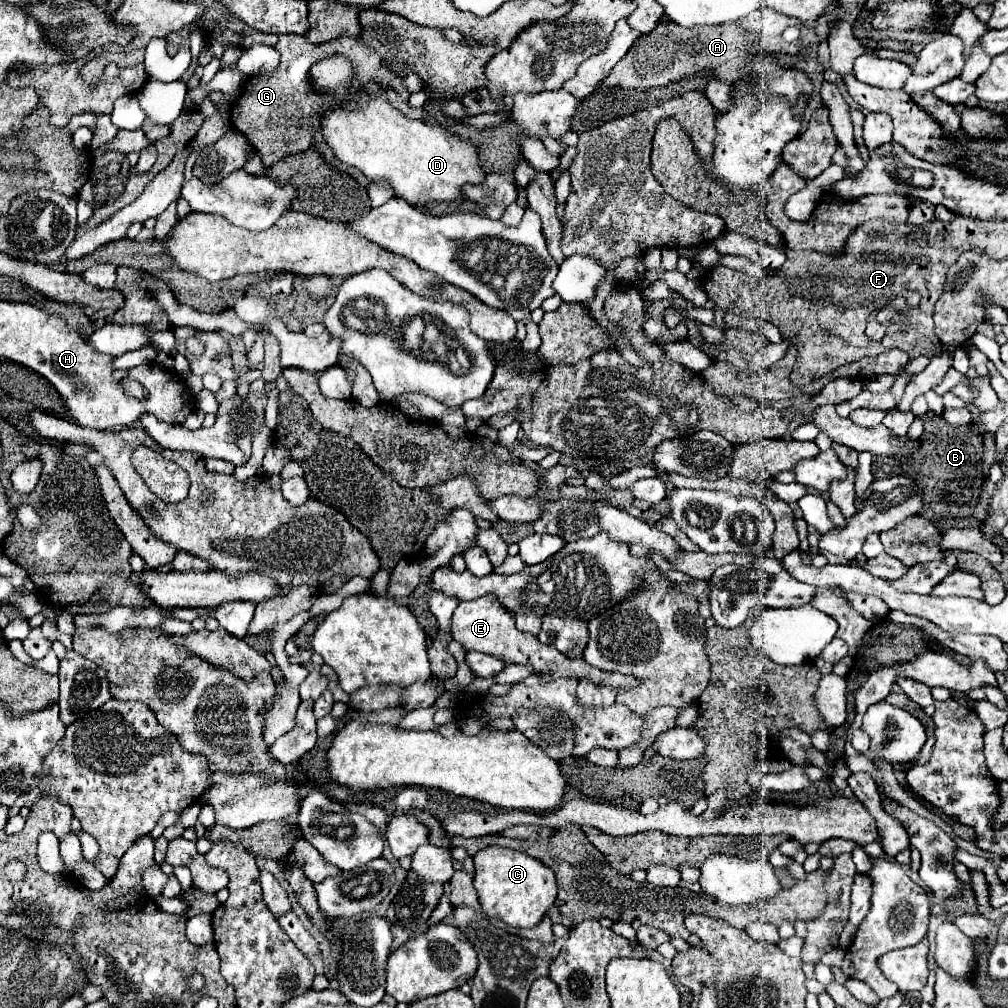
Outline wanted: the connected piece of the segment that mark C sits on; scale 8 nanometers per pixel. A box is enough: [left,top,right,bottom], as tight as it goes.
[473,846,557,928]

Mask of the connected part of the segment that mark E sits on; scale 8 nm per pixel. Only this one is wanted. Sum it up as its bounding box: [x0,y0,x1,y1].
[453,594,639,688]

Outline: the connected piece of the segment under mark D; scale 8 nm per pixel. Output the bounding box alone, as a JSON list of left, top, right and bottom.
[321,96,485,204]

